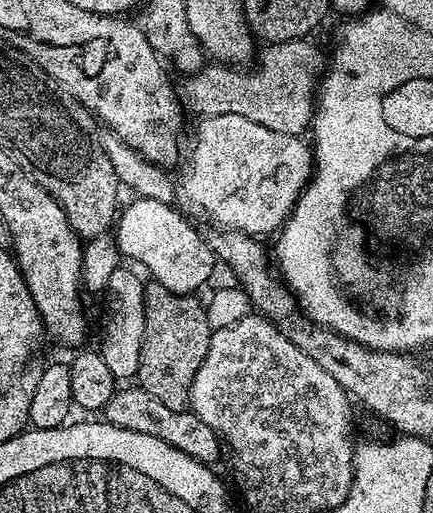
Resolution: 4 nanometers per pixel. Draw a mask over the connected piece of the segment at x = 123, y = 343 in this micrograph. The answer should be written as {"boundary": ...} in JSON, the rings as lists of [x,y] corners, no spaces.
{"boundary":[[[120,265],[110,273],[107,287],[103,292],[103,298],[105,298],[104,335],[101,339],[101,345],[99,345],[99,352],[105,360],[105,365],[112,370],[116,380],[119,381],[132,380],[138,374],[141,341],[144,337],[145,327],[145,285],[143,281],[140,281],[135,272],[125,267],[125,265]]]}

